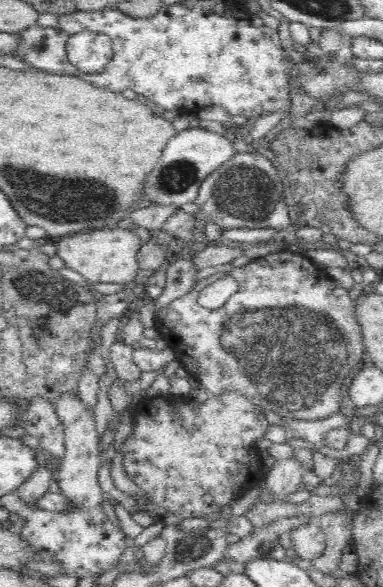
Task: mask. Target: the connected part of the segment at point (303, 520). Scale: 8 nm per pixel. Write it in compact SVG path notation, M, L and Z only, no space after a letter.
M306 513L290 518L280 518L270 524L254 527L250 534L243 536L240 542L227 544L226 552L222 555L228 562L236 562L236 566L244 566L255 561L276 560L285 561L287 554L280 553L278 543L282 534L290 534L300 526L321 526L321 515Z

